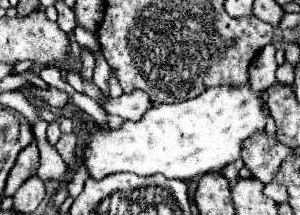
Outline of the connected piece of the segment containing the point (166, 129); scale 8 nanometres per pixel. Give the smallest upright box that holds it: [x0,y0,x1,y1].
[76,84,264,180]

